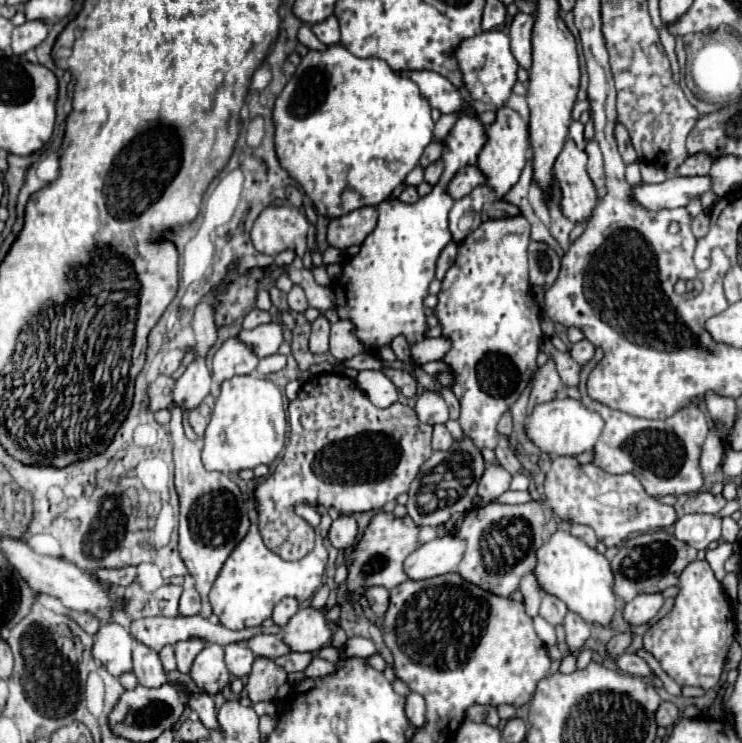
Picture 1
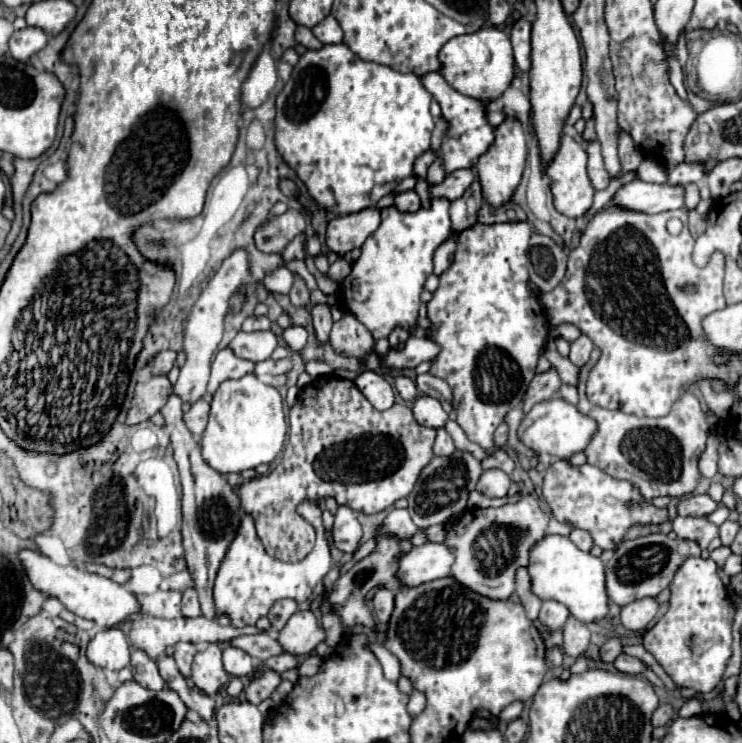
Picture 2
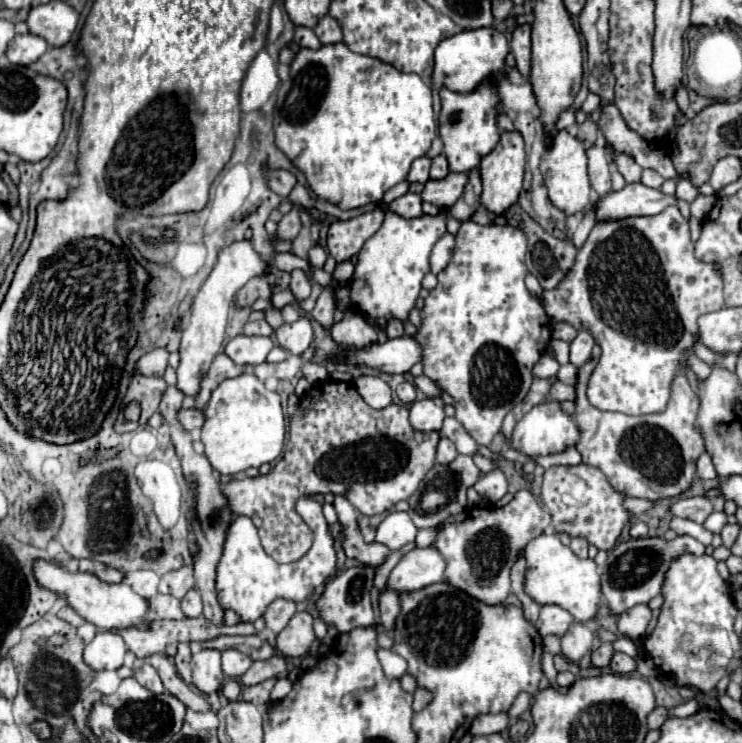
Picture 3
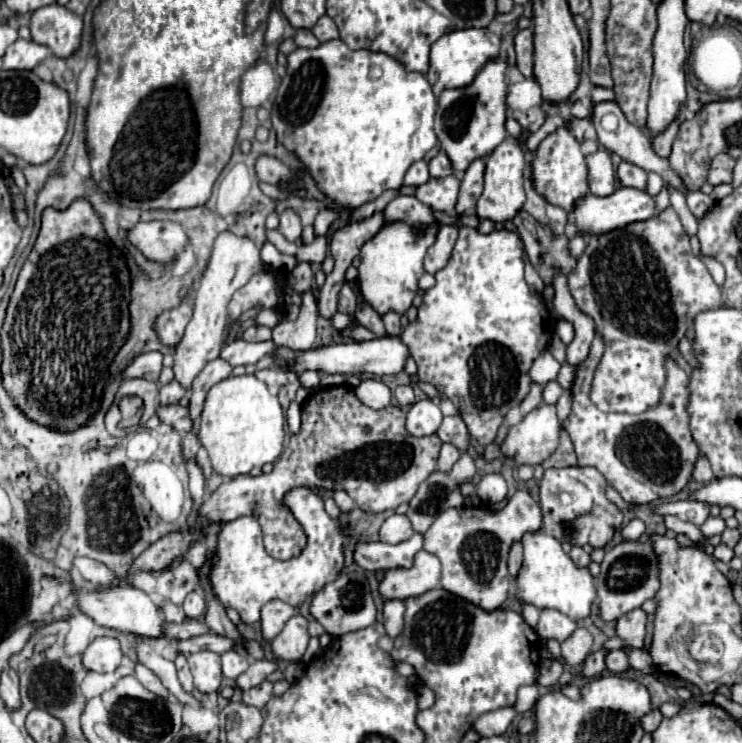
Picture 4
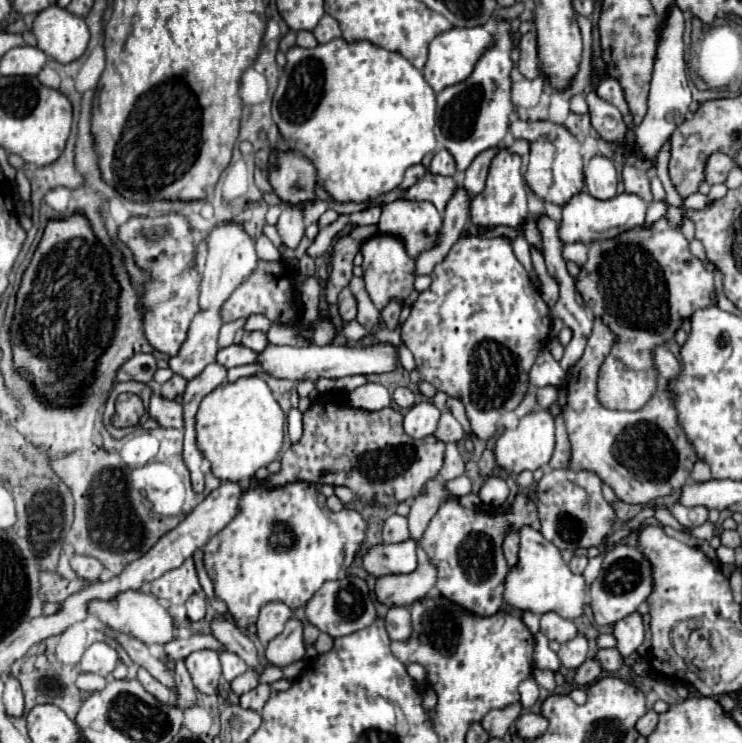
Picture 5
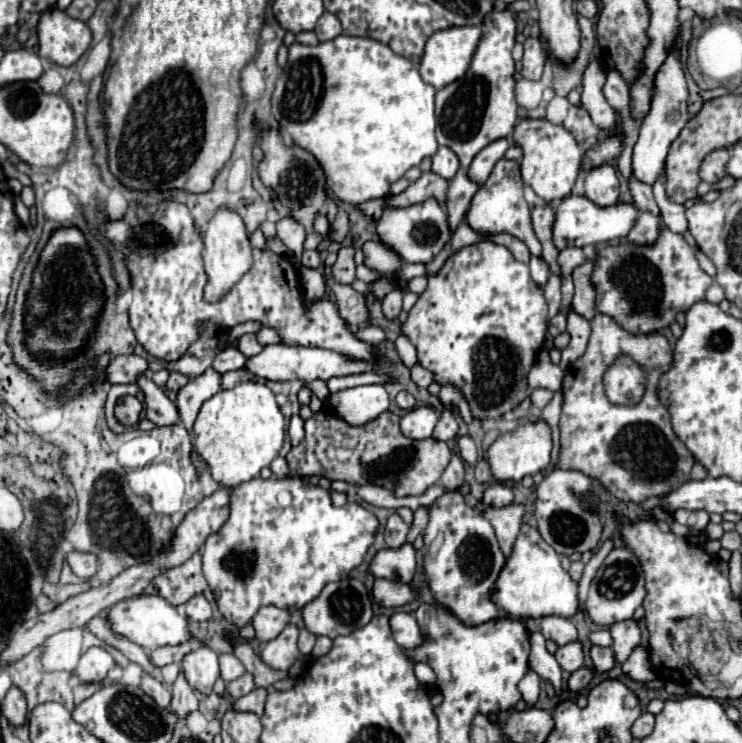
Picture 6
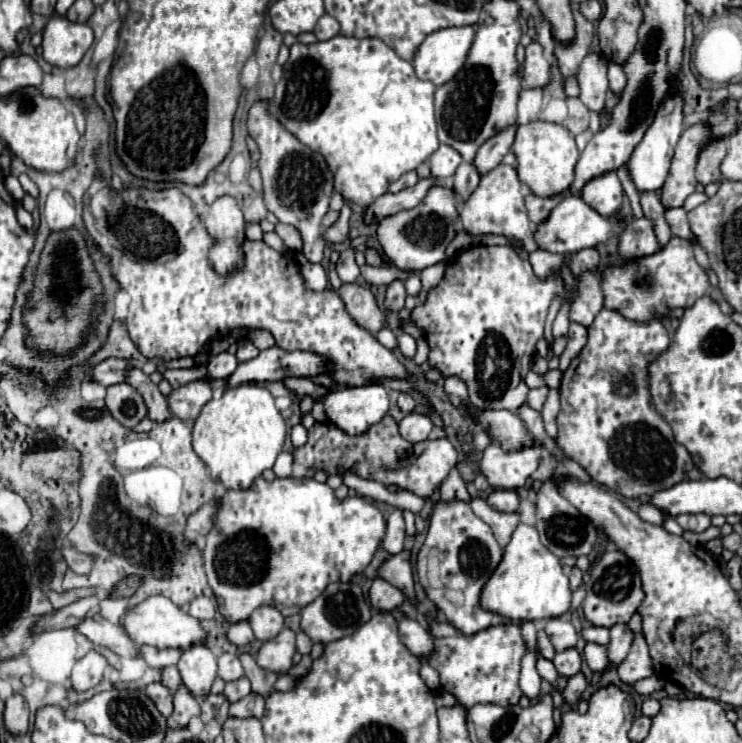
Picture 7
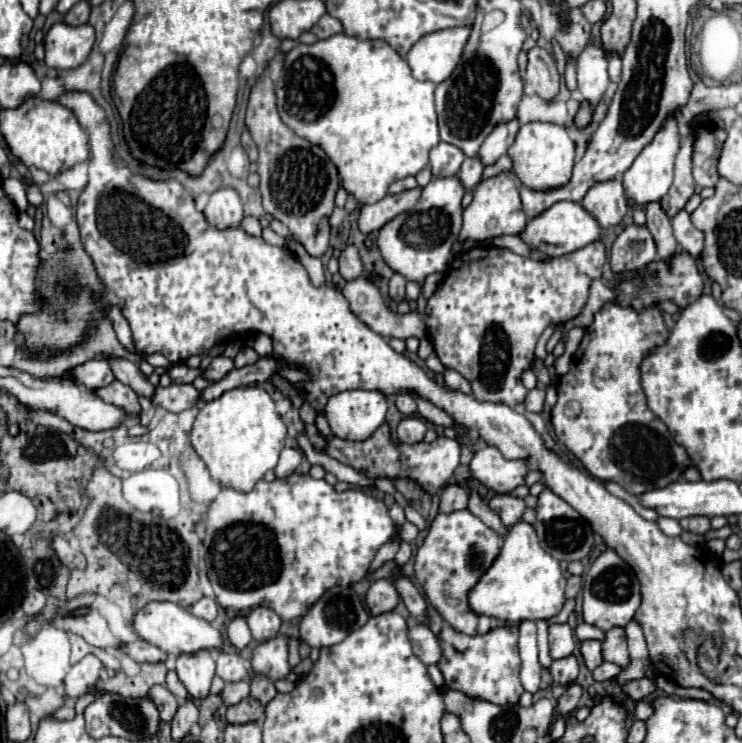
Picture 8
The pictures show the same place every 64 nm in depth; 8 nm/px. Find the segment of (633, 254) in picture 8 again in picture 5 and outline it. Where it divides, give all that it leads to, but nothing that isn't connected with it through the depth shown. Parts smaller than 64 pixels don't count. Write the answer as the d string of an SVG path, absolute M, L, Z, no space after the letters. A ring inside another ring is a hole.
M654 200L654 202L650 202L648 214L646 214L646 224L644 224L644 226L652 226L652 222L660 220L660 218L666 214L666 210L668 210L668 206L666 206L664 200L660 200L660 202Z

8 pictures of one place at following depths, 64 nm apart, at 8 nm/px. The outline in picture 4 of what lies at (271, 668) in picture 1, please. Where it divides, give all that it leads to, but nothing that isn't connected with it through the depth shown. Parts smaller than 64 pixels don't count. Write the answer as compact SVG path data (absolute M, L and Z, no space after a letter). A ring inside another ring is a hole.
M268 680L262 682L260 686L244 692L244 704L256 706L256 708L262 708L270 698L272 698L272 682L268 682Z

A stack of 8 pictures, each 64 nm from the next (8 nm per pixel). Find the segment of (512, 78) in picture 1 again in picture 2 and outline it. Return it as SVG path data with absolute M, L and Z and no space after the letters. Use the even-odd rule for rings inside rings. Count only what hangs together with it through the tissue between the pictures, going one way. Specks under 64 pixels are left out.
M484 26L474 34L452 38L442 48L440 62L442 62L440 74L458 92L476 100L484 100L484 102L498 100L514 78L514 58L512 58L510 38L494 26Z

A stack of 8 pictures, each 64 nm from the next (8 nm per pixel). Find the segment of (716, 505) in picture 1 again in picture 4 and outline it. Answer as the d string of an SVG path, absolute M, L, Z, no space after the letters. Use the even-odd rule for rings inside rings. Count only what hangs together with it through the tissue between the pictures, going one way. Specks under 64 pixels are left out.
M680 500L680 502L670 502L656 506L658 514L674 514L680 520L688 520L696 526L702 526L704 520L710 516L710 504L698 502L698 500Z

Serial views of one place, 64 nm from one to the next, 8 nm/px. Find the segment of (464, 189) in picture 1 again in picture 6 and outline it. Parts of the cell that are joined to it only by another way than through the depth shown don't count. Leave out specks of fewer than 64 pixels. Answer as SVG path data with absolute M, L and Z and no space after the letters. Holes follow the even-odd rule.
M424 172L414 184L410 184L402 194L390 198L388 206L412 206L418 202L424 202L428 198L440 200L440 204L446 202L446 192L448 192L448 180L442 176L436 176L434 172Z

